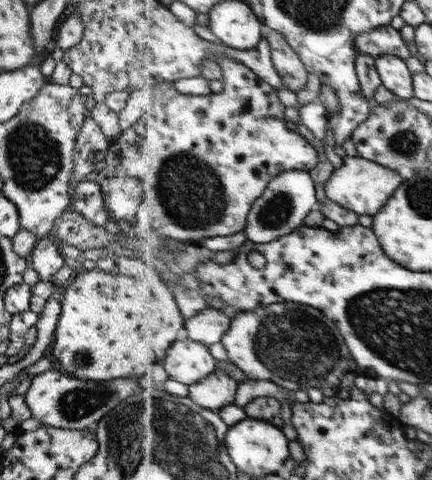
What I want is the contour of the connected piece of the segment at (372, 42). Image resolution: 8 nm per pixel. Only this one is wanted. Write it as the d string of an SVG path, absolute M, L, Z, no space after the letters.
M380 26L375 32L361 32L357 38L357 49L360 55L372 55L374 58L382 55L396 55L402 58L410 58L412 52L404 39L400 29L388 26Z

